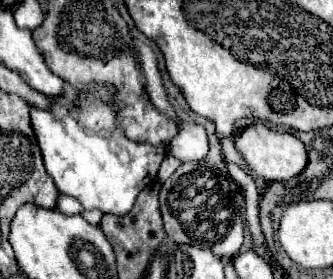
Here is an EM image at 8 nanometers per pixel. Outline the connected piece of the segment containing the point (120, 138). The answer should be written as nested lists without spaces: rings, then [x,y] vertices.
[[[66,84],[66,94],[60,100],[52,100],[52,110],[40,110],[32,108],[32,126],[44,156],[44,166],[50,178],[54,180],[56,188],[76,198],[86,210],[98,208],[104,214],[116,214],[124,216],[132,210],[136,196],[156,180],[160,162],[166,156],[164,146],[152,146],[152,144],[136,144],[130,142],[124,132],[116,126],[116,112],[110,102],[106,102],[106,94],[100,90],[92,90],[88,96],[82,92],[74,92],[70,84]]]

